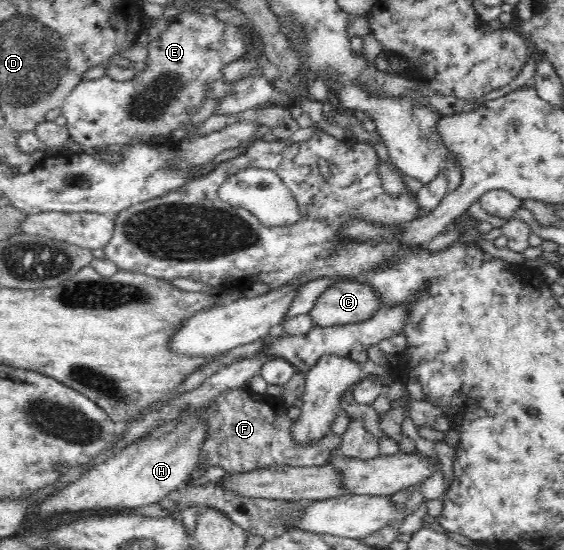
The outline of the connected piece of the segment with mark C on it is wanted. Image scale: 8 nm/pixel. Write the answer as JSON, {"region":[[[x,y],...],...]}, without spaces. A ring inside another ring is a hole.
{"region":[[[353,280],[337,282],[319,297],[309,314],[322,327],[370,320],[384,304],[369,283]]]}

